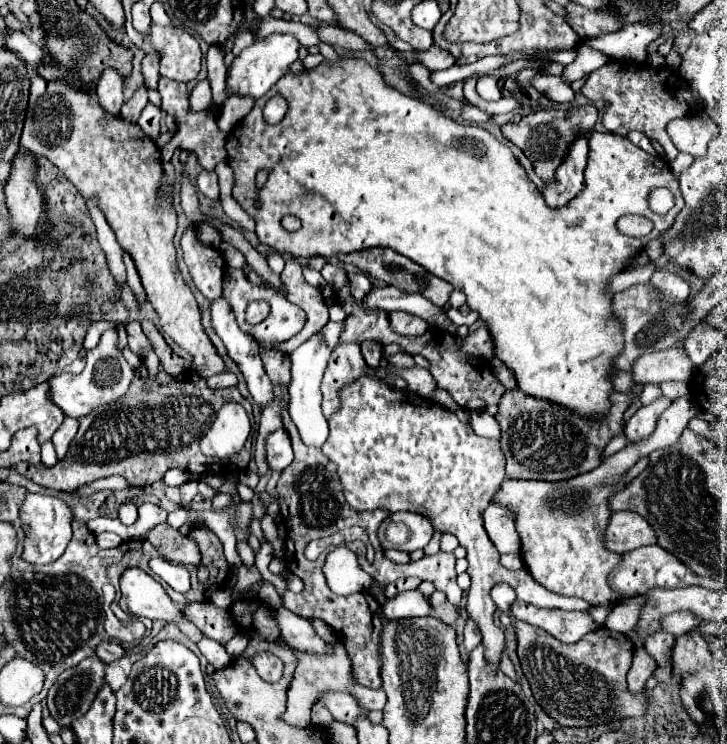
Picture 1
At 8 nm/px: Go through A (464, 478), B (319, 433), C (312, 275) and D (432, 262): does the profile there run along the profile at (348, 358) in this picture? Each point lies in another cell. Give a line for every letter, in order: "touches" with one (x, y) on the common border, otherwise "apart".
A: touches (341, 387)
B: touches (320, 386)
C: apart
D: apart

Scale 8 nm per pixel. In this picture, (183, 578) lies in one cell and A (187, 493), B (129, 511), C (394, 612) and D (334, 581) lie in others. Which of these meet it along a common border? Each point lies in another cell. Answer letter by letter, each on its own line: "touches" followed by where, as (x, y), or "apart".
A: apart
B: apart
C: apart
D: apart

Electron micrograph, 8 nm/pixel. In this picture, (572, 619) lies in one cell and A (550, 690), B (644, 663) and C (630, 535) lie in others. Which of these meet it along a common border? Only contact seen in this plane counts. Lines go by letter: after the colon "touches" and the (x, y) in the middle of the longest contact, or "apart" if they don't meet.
A: touches (554, 636)
B: apart
C: apart

